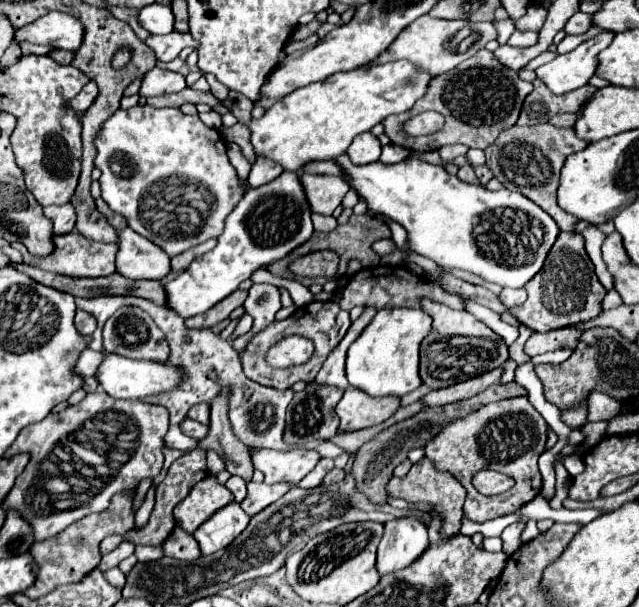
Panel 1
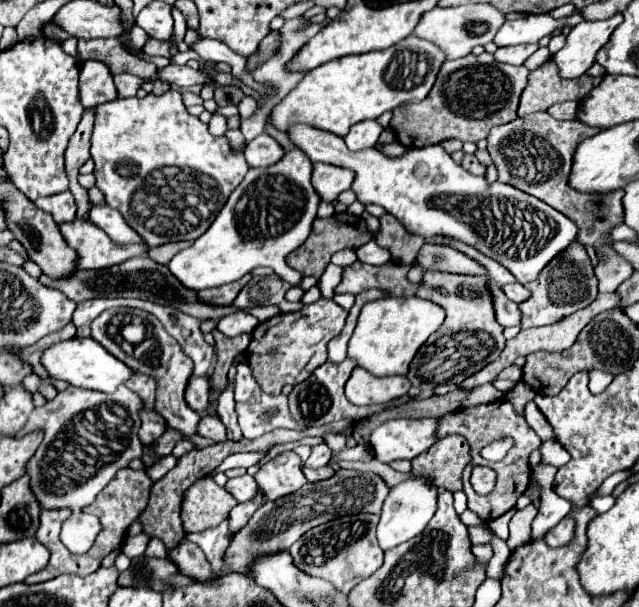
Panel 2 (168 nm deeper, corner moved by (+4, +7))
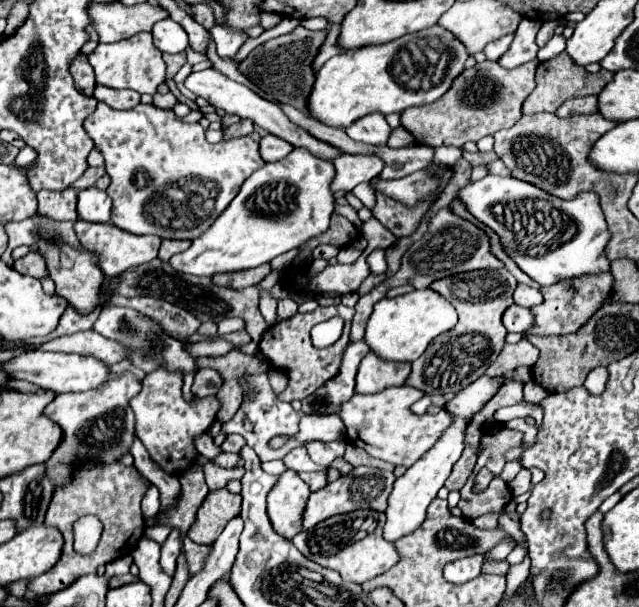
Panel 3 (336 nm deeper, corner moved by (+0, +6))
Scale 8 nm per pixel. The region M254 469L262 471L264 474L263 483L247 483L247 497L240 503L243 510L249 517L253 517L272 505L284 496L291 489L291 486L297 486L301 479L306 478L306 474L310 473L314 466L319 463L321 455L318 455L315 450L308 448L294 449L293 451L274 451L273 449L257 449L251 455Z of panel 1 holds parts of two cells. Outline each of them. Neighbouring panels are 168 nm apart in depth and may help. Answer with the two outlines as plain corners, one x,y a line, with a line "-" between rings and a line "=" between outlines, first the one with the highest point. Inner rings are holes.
308,448
293,451
257,449
251,459
254,469
264,474
264,484
287,483
289,486
297,486
319,463
321,455
=
249,481
247,483
247,497
240,503
241,510
252,518
272,505
272,503
278,501
290,489
291,486
287,483
268,485

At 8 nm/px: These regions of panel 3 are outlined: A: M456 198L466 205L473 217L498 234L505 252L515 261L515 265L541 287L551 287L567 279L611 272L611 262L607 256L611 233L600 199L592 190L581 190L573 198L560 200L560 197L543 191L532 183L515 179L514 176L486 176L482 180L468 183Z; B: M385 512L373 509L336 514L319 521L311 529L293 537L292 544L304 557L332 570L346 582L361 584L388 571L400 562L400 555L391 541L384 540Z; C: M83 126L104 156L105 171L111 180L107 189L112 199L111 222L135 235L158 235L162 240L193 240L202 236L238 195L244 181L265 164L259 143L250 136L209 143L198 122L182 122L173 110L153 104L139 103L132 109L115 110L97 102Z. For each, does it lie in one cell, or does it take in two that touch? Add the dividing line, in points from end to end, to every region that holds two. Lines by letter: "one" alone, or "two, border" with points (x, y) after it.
A: one
B: one
C: one

